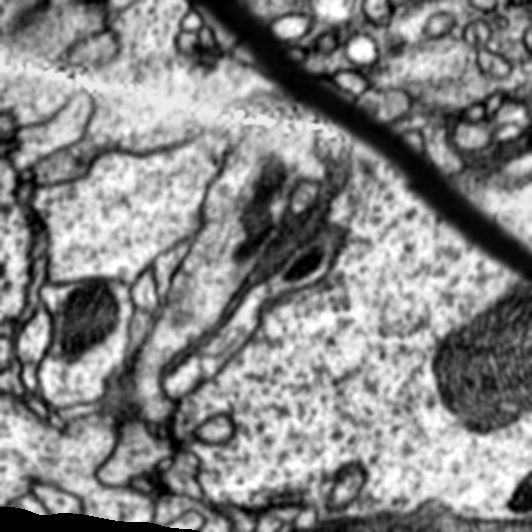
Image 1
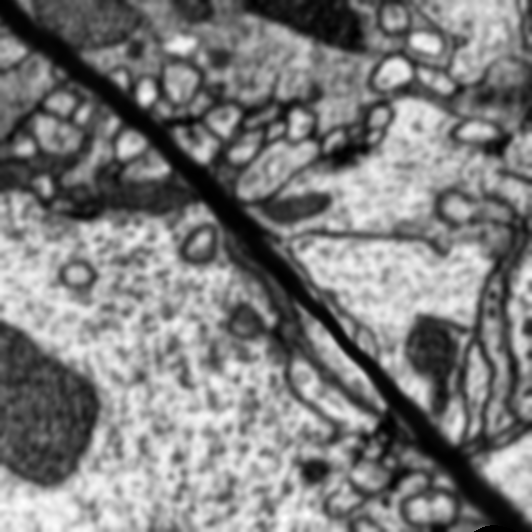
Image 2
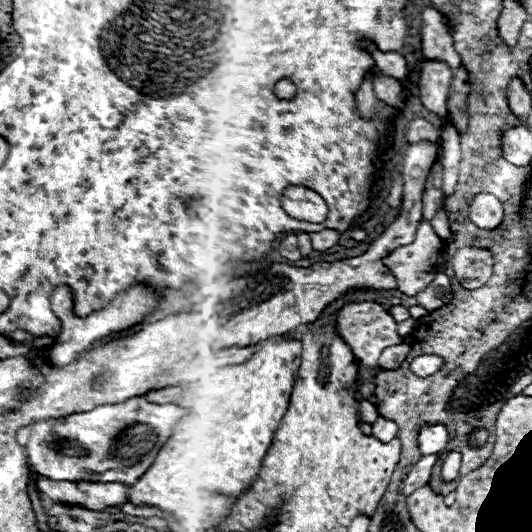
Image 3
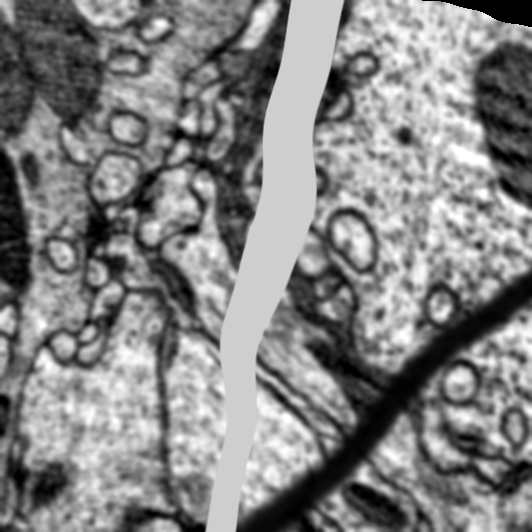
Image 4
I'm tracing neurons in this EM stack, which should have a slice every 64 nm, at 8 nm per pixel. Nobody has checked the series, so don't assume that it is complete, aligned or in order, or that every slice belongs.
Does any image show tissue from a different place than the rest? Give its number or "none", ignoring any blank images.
none

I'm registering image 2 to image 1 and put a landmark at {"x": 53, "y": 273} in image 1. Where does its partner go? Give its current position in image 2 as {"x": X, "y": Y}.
{"x": 469, "y": 314}

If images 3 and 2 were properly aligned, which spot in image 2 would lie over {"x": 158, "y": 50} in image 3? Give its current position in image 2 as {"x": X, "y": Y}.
{"x": 38, "y": 414}

